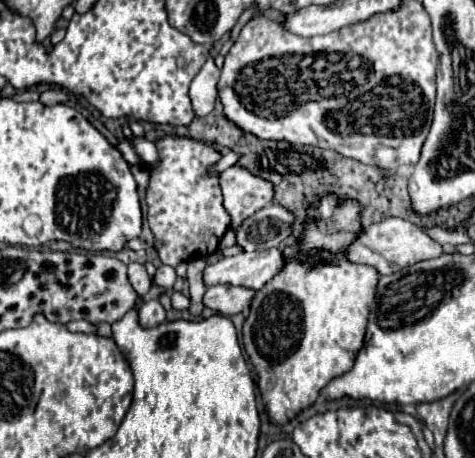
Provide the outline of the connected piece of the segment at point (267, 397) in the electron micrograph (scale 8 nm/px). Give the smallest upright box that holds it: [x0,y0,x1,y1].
[244,197,380,423]

